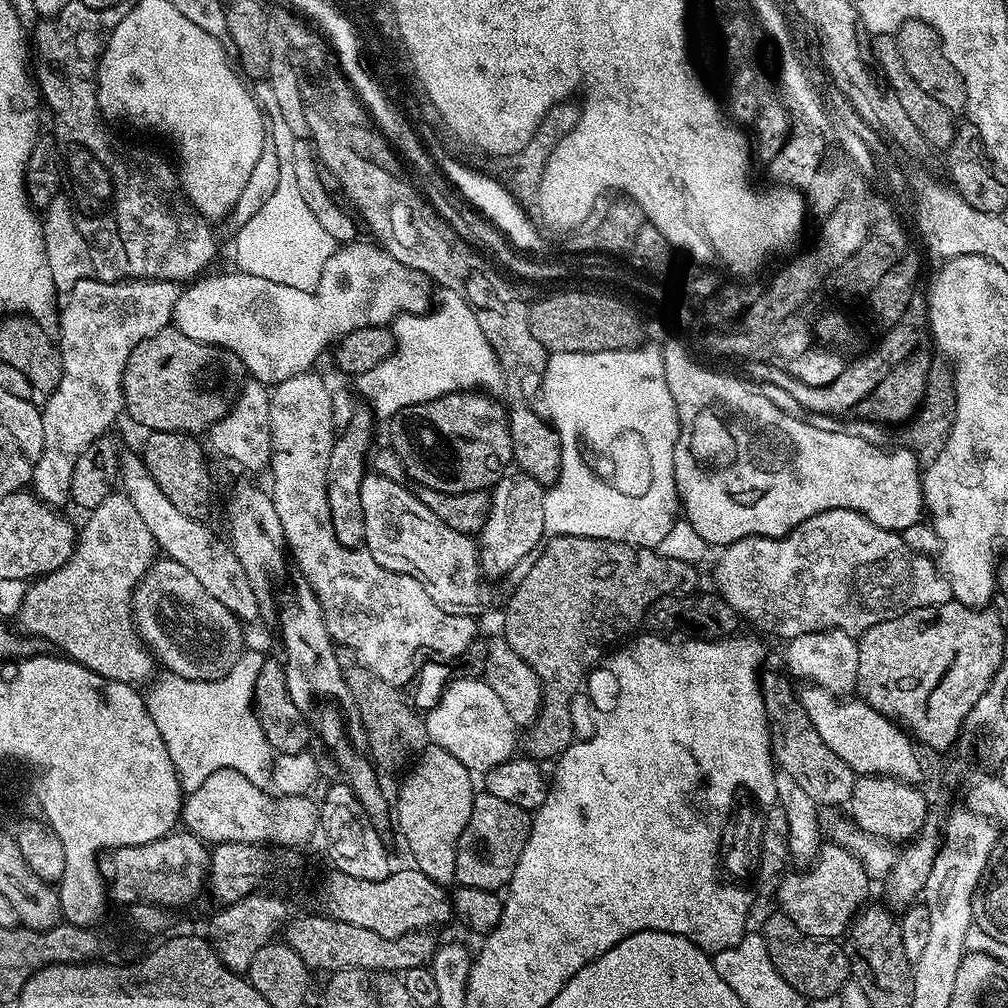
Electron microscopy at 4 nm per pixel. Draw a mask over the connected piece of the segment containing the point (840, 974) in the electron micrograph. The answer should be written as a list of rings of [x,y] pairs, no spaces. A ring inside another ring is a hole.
[[[773,911],[773,916],[764,920],[762,935],[766,942],[766,950],[770,950],[770,962],[774,962],[774,970],[794,986],[809,1001],[834,996],[850,980],[849,953],[839,943],[831,940],[819,940],[807,936],[785,912]]]

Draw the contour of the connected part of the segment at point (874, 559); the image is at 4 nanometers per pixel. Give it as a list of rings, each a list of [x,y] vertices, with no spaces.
[[[845,508],[826,510],[785,536],[742,538],[721,552],[724,553],[716,560],[715,591],[730,602],[741,621],[749,620],[757,633],[777,636],[781,642],[827,628],[862,634],[878,622],[952,599],[951,583],[931,555],[910,550],[901,533],[874,526],[870,518]]]

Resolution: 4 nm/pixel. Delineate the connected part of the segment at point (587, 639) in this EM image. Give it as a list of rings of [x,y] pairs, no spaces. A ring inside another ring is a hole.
[[[554,536],[539,549],[539,554],[540,557],[532,560],[526,578],[515,585],[516,593],[508,600],[502,637],[540,679],[542,703],[535,722],[527,725],[525,732],[528,733],[525,736],[523,733],[523,751],[525,748],[528,751],[525,753],[537,762],[552,762],[573,743],[572,699],[579,688],[581,691],[589,669],[599,664],[613,645],[623,641],[623,636],[631,628],[641,627],[645,612],[655,600],[663,596],[695,593],[700,576],[694,565],[676,556],[663,556],[656,548],[635,548],[633,544],[610,542],[602,538]]]

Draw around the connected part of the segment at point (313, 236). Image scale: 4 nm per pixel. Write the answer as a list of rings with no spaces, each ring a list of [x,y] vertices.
[[[260,84],[255,85],[254,95],[260,111],[266,117],[266,132],[273,136],[274,146],[278,150],[278,166],[280,167],[280,181],[278,190],[274,190],[274,195],[250,218],[250,222],[239,225],[236,231],[236,264],[235,267],[246,274],[254,274],[258,278],[270,278],[270,282],[278,282],[282,286],[294,286],[298,290],[313,291],[318,286],[322,278],[322,270],[326,262],[336,252],[338,247],[336,240],[318,226],[318,218],[310,211],[310,206],[302,202],[302,190],[298,190],[298,178],[294,178],[294,142],[296,137],[290,132],[287,124],[284,124],[283,117],[280,116],[280,108],[277,107],[276,98],[268,87]]]

